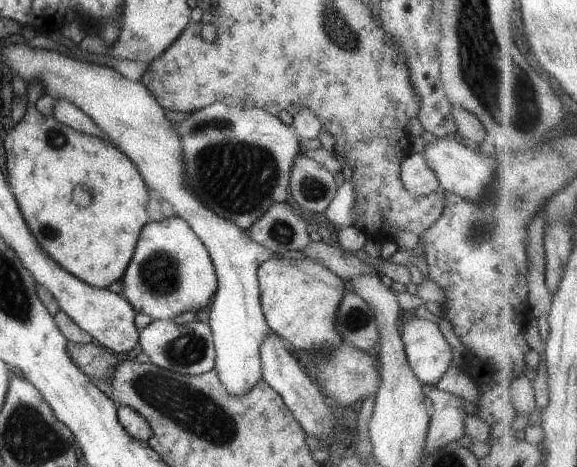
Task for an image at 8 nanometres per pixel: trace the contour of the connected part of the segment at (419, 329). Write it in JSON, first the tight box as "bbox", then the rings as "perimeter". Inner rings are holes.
{"bbox":[401,316,453,385],"perimeter":[[[415,316],[404,321],[401,341],[412,372],[422,385],[437,385],[453,354],[437,324]]]}

